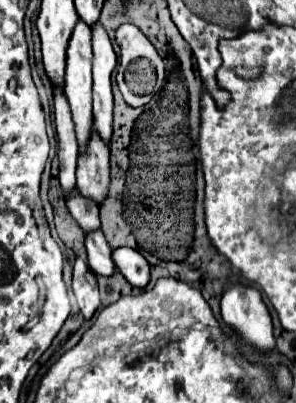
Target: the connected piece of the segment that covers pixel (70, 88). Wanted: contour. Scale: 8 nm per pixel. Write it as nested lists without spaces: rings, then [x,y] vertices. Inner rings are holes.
[[[79,21],[67,49],[67,69],[65,69],[65,95],[73,115],[75,135],[79,151],[85,153],[85,147],[91,137],[91,31]]]

